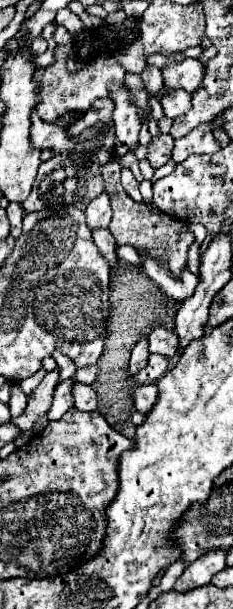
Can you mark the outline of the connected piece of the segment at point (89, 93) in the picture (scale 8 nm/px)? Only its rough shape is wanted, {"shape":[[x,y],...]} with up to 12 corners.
{"shape":[[57,25],[57,61],[39,69],[37,115],[55,123],[71,109],[87,111],[123,83],[113,55],[69,73],[73,37]]}

